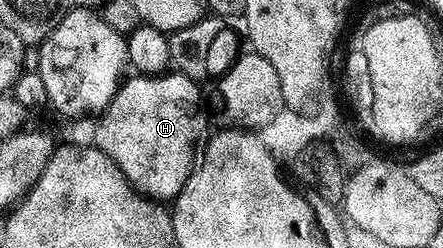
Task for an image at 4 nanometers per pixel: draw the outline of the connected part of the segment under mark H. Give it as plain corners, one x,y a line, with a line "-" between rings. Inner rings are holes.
177,71
158,76
135,74
132,77
132,80
131,77
124,79
109,106
103,109
98,117
100,120
95,128
93,144
113,158
121,174
136,192
141,192
156,202
171,202
191,177
197,163
195,143
204,139
203,131
207,128
207,116
203,113
203,96
199,93
200,85

